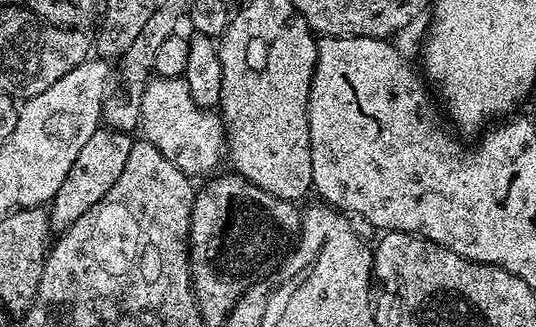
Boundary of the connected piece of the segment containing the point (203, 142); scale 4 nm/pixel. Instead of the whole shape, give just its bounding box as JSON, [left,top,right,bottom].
[138,78,226,177]

